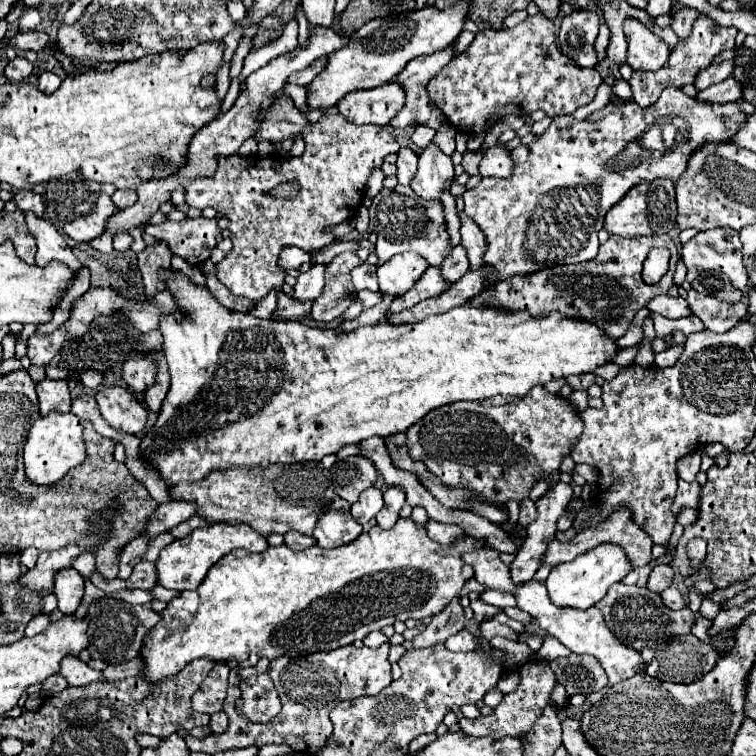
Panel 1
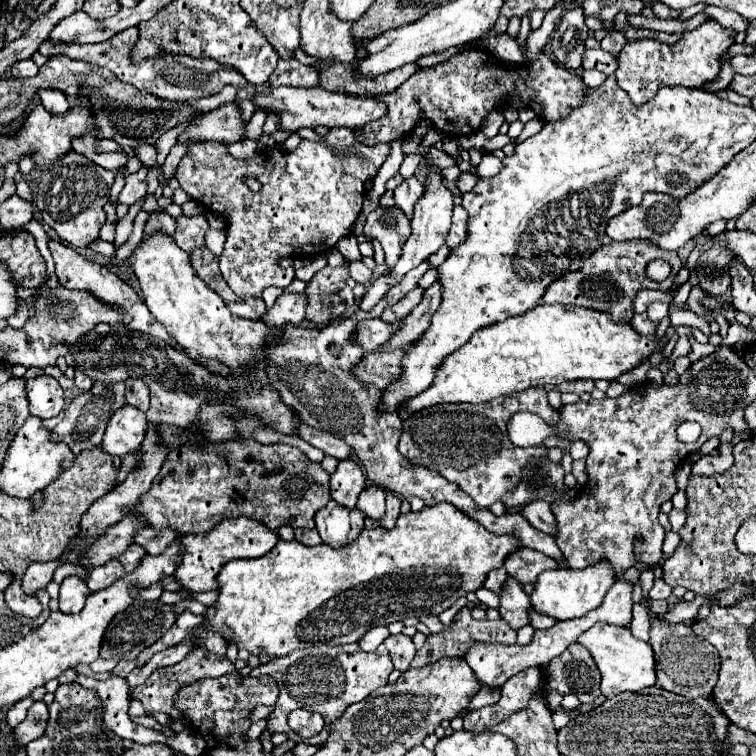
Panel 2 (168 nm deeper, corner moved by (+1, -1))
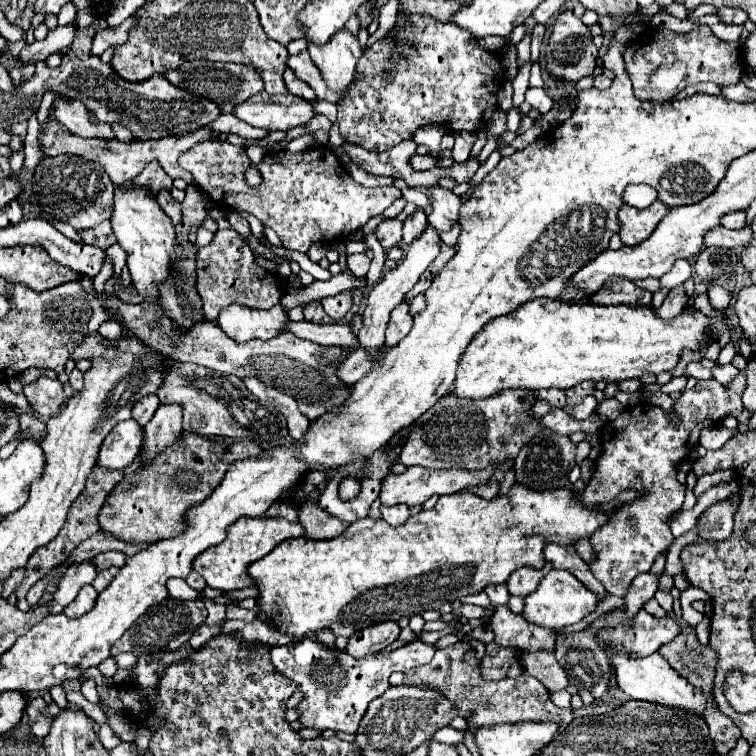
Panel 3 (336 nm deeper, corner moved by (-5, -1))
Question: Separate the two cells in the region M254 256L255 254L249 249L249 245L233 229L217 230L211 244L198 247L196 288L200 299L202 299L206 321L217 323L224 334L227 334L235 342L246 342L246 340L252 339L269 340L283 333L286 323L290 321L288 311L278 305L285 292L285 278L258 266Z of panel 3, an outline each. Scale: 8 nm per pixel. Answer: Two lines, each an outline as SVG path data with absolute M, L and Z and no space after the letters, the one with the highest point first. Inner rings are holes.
M233 229L217 230L211 244L198 247L197 290L202 299L206 321L214 321L221 310L230 304L253 309L269 309L280 302L286 280L257 265L249 245Z
M230 304L221 310L217 326L235 342L258 339L269 340L283 333L290 321L281 305L269 309L253 309L240 304Z

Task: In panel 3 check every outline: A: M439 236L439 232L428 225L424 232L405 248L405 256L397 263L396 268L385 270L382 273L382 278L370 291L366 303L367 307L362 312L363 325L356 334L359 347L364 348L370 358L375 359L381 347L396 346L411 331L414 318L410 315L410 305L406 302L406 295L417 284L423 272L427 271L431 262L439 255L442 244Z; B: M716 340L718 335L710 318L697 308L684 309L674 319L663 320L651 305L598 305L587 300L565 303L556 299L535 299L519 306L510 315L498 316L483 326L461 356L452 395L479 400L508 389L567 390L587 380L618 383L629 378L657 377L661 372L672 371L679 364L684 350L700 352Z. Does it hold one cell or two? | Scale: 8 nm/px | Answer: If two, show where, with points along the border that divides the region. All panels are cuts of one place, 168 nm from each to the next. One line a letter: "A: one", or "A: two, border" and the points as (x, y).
A: two, border (405, 301), (403, 300), (390, 312), (388, 324), (384, 332), (383, 346)
B: one

